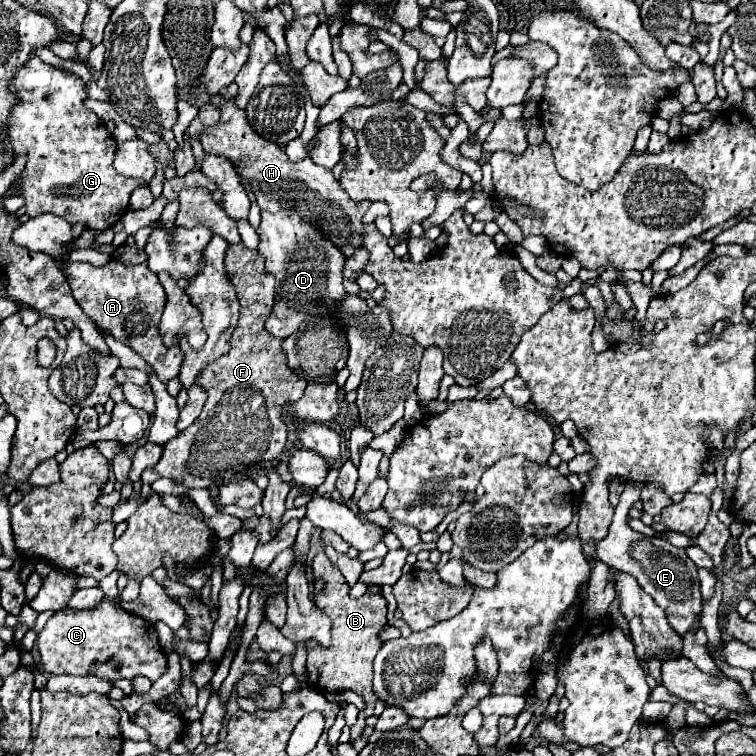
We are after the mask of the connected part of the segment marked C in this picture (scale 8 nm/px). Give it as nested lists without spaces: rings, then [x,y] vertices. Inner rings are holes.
[[[107,598],[95,610],[65,608],[55,612],[55,616],[39,632],[37,650],[47,674],[95,674],[103,680],[145,676],[155,682],[169,668],[155,626],[137,614],[117,608]]]

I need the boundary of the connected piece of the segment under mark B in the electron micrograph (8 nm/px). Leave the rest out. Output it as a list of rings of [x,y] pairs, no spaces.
[[[319,552],[313,560],[313,578],[325,580],[325,590],[315,594],[315,606],[331,618],[331,646],[323,650],[323,646],[315,646],[309,642],[307,646],[307,684],[315,690],[325,688],[341,688],[353,690],[365,702],[365,710],[359,712],[357,722],[351,726],[351,742],[355,742],[365,730],[365,718],[373,712],[377,696],[373,694],[373,658],[381,648],[381,640],[377,632],[387,624],[387,600],[383,596],[363,594],[361,598],[349,598],[349,584],[343,574],[327,560],[325,552]]]

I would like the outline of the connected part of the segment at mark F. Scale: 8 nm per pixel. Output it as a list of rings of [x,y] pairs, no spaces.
[[[243,244],[229,246],[225,266],[241,304],[231,348],[195,380],[207,390],[207,402],[199,418],[163,446],[161,460],[141,474],[143,484],[153,484],[161,476],[173,476],[173,480],[183,482],[187,488],[219,486],[245,466],[275,460],[287,442],[287,436],[279,436],[285,426],[283,404],[303,396],[305,380],[287,370],[283,340],[265,330],[275,296],[275,278],[263,270],[261,254]]]

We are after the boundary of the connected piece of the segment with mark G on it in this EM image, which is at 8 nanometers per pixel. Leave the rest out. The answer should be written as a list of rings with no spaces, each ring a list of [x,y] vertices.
[[[31,56],[15,70],[9,90],[19,102],[13,106],[5,126],[7,140],[13,146],[11,152],[15,158],[27,156],[23,172],[15,176],[9,190],[21,180],[17,194],[23,196],[27,214],[39,216],[51,212],[89,230],[107,230],[117,224],[127,210],[131,192],[141,182],[121,176],[113,168],[117,142],[97,114],[85,108],[83,100],[87,94],[83,82]]]

